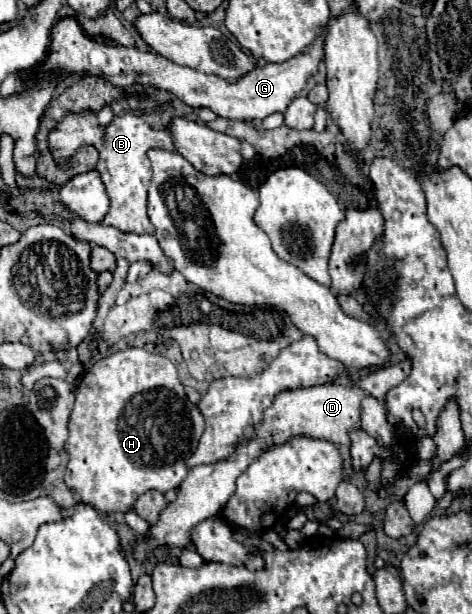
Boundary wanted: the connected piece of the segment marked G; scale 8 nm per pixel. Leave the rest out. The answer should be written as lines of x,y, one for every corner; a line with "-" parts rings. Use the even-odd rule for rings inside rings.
74,17
60,19
56,27
52,29
52,41
50,41
50,55
46,63
38,69
40,77
48,77
50,73
58,71
62,77
66,73
84,73
84,75
98,75
110,81
118,87
128,87
132,83
144,83
154,85
158,89
166,89
174,93
178,99
188,103
194,109
208,107
218,117
236,119
236,121
252,121
258,123
260,119
268,117
276,111
286,111
290,101
300,93
308,81
318,69
318,63
324,59
324,37
316,39
316,45
304,53
304,57
292,57
292,61
284,63
268,63
264,67
254,67
246,75
238,77
236,81
226,81
218,75
206,75
202,71
196,71
192,67
178,65
170,59
164,59
154,53
138,51
136,47
122,47
122,45
104,45
90,37
86,37

